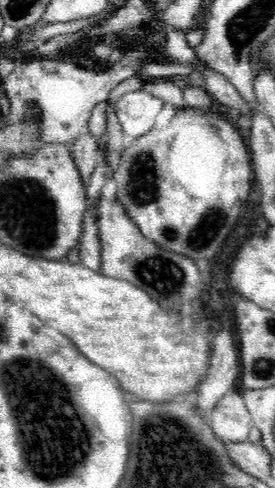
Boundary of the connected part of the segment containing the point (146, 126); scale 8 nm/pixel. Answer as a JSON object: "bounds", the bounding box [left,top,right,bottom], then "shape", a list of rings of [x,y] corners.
{"bounds":[115,91,164,148],"shape":[[[139,91],[126,92],[122,95],[115,111],[124,134],[124,148],[143,135],[156,129],[156,116],[161,112],[164,100],[148,92]]]}

